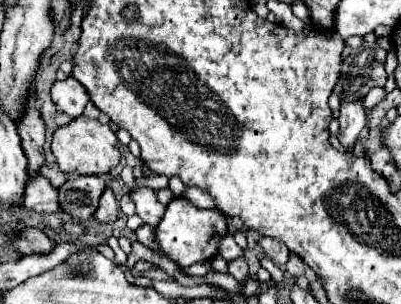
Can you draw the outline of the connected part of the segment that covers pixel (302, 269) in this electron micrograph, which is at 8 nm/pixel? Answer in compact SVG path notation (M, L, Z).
M289 254L289 262L287 262L287 272L293 276L293 278L299 278L299 276L307 276L309 282L315 282L317 280L317 274L297 256L297 254Z

